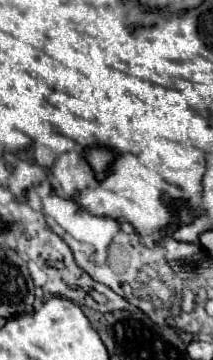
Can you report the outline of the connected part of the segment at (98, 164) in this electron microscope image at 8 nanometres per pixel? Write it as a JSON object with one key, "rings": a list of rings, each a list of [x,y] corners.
{"rings":[[[89,149],[85,153],[85,157],[91,163],[91,167],[97,171],[97,177],[103,177],[107,167],[109,167],[109,163],[113,161],[111,151],[107,151],[107,149]]]}

